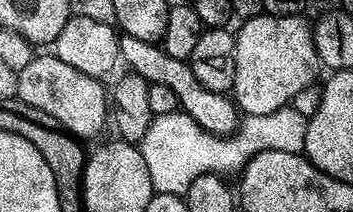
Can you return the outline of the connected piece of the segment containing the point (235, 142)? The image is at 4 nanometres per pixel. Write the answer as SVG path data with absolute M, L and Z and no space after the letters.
M289 105L274 113L244 115L235 135L222 138L204 131L190 116L178 110L169 115L155 116L150 129L146 129L146 137L139 144L139 149L150 173L153 192L183 196L198 176L224 171L239 172L249 159L263 151L301 154L307 128L308 120Z

